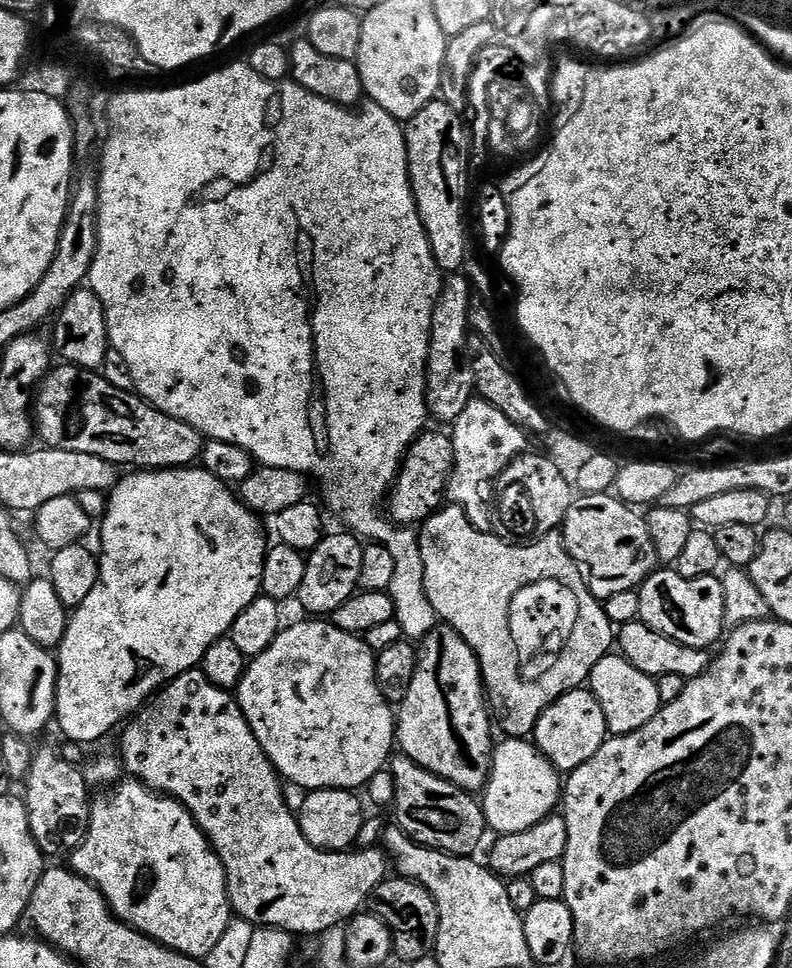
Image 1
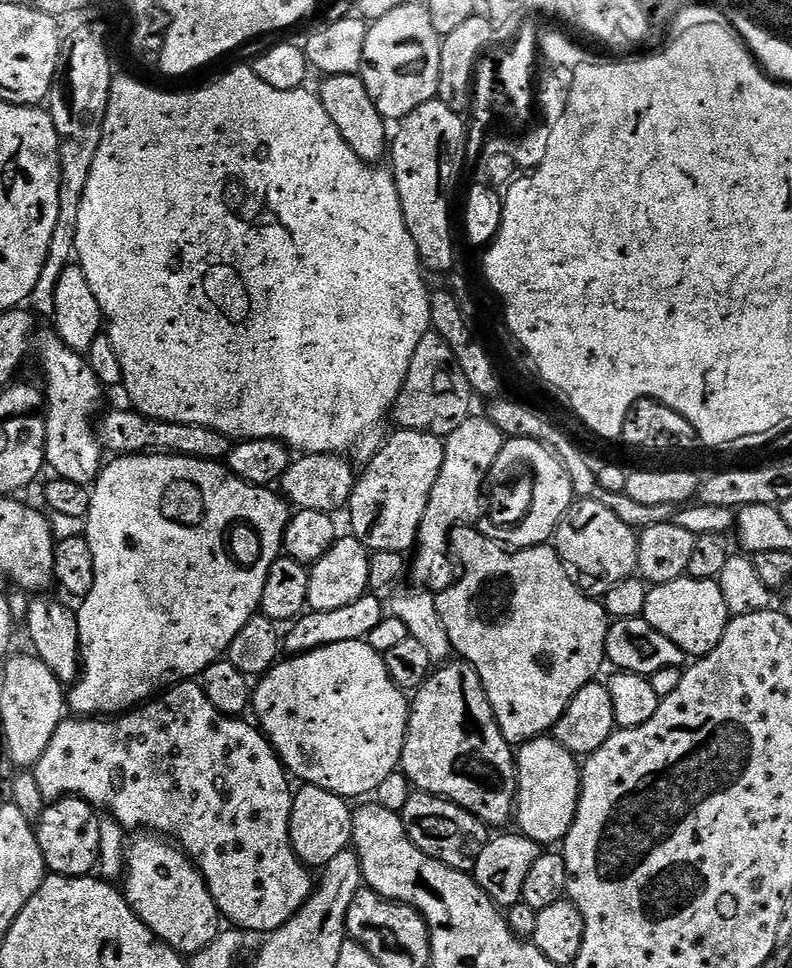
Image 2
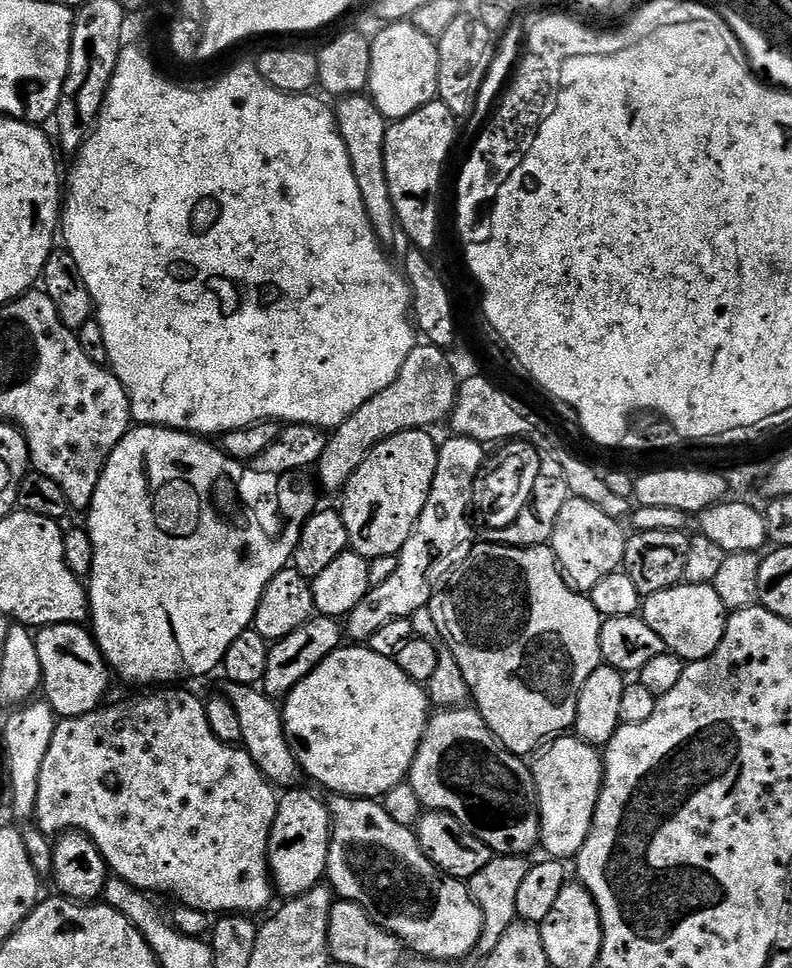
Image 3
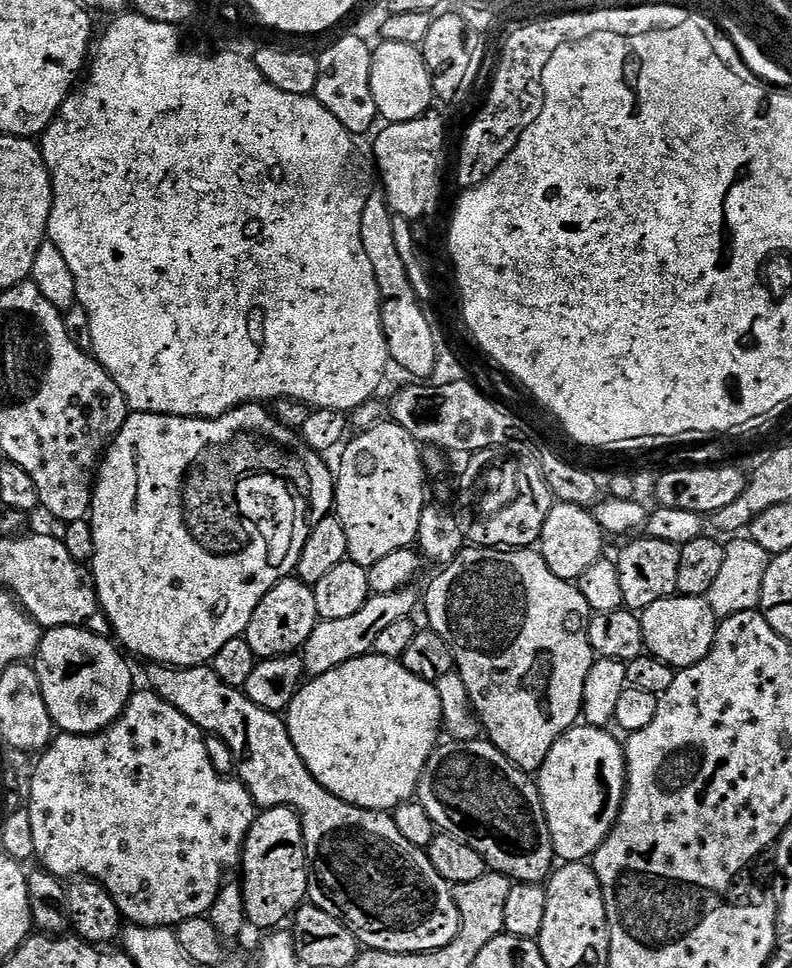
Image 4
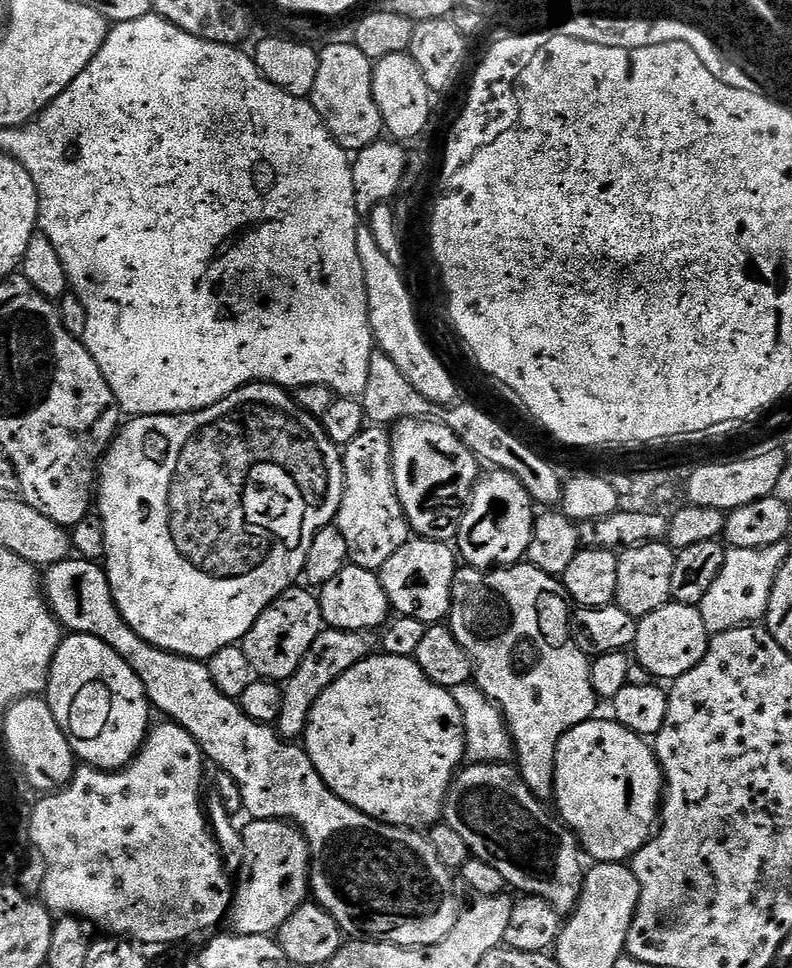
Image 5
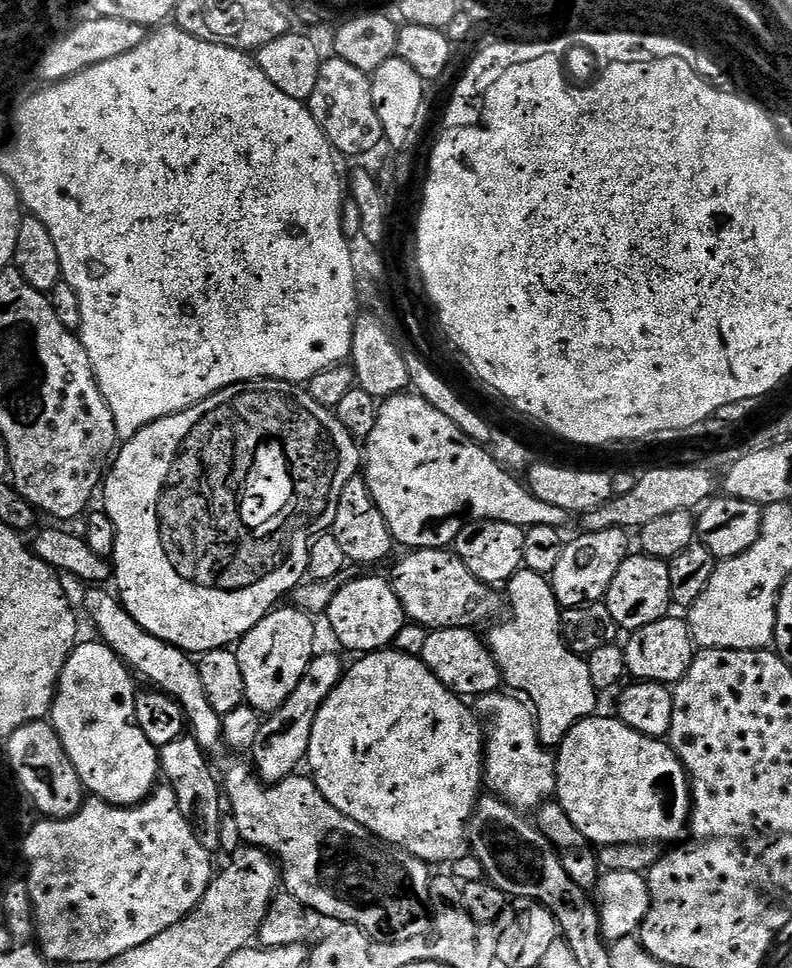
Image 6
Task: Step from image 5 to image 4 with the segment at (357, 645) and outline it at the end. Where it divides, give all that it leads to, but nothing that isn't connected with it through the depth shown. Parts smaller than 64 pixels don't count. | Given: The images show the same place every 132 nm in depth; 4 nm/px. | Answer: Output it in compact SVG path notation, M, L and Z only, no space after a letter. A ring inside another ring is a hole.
M409 586L401 588L398 592L390 594L382 594L381 596L372 594L362 606L362 610L358 610L358 614L350 614L346 618L334 618L333 620L321 620L319 624L314 626L314 634L310 634L310 638L304 643L302 655L304 658L304 671L309 677L321 676L326 674L326 670L334 670L334 666L338 666L342 662L350 662L354 658L362 658L369 655L375 649L378 642L378 634L382 634L382 630L386 630L386 626L399 620L407 620L413 615L412 611L418 608L418 592L416 596L415 587Z

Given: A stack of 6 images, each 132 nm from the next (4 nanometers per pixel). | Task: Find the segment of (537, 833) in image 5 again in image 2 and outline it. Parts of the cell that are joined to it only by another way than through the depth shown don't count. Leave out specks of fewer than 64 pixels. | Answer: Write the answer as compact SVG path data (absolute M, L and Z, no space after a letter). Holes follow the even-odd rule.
M456 658L439 665L415 693L400 768L413 789L445 796L477 816L483 824L495 826L513 819L516 810L514 748L506 742L494 718L482 678L463 660Z

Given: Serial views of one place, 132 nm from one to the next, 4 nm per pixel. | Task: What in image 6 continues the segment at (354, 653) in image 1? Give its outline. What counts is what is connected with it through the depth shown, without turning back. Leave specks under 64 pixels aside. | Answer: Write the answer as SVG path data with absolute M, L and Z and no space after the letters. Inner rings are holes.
M381 650L361 655L353 664L347 665L344 677L334 686L330 698L322 702L318 710L318 718L314 718L314 726L310 734L310 746L306 757L306 768L312 780L316 783L316 789L324 795L326 802L334 806L342 814L354 818L366 830L370 830L378 838L382 838L388 844L396 844L407 850L411 856L416 856L424 861L425 865L433 866L439 860L451 861L461 851L466 840L466 825L472 817L472 811L476 808L476 802L482 795L482 781L484 779L484 746L486 732L482 727L482 721L471 707L468 708L461 697L456 696L434 674L419 656L408 656L404 652L395 650Z

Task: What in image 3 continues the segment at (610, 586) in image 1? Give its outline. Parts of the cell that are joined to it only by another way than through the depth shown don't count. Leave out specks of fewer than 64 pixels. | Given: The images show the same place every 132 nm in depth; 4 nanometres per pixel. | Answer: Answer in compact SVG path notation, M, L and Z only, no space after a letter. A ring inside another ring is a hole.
M569 495L566 506L558 513L558 522L552 531L550 547L560 564L564 581L570 590L590 594L606 574L617 571L624 563L624 551L628 536L621 521L610 518L603 510L598 510L594 502Z

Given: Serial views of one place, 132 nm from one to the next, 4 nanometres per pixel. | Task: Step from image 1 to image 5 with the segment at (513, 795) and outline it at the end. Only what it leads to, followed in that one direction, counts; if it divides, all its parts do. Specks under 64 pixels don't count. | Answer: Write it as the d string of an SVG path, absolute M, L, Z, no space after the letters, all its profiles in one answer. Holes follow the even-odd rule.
M593 718L574 726L558 742L556 759L555 811L559 819L576 837L581 849L602 864L618 864L631 861L632 855L647 842L658 824L658 813L664 794L664 771L656 758L653 745L647 739L634 734L615 719Z

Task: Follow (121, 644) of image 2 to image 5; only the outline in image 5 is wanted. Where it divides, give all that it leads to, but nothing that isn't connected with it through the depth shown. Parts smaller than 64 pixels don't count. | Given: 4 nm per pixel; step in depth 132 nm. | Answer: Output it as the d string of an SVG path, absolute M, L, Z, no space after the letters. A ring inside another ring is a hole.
M267 382L248 384L234 394L222 398L222 402L218 402L214 406L203 408L197 412L181 412L174 416L137 416L129 419L127 423L121 427L120 431L117 432L116 439L113 440L110 447L108 447L108 451L105 452L104 458L100 462L100 470L98 473L98 515L106 530L106 550L104 551L102 567L104 571L108 573L110 590L114 594L114 602L118 606L122 618L130 626L130 630L134 630L134 634L138 634L146 642L150 642L154 646L158 646L167 652L173 652L179 656L188 656L192 660L206 662L211 656L218 654L218 650L222 650L231 644L239 645L241 641L243 641L246 633L250 630L250 626L254 626L254 622L259 616L261 616L282 593L288 591L289 588L293 587L293 585L303 577L304 567L306 566L306 554L310 550L310 542L314 538L314 534L318 534L318 530L329 527L329 525L335 521L338 510L340 509L343 493L344 457L341 449L334 442L330 442L323 423L321 423L317 417L306 414L306 410L302 410L297 406L293 393L281 388L279 384L270 384Z

